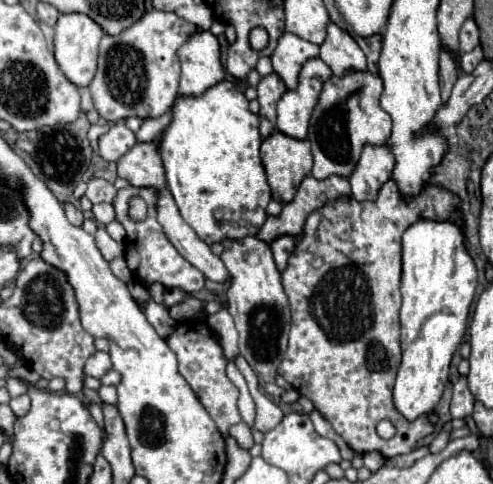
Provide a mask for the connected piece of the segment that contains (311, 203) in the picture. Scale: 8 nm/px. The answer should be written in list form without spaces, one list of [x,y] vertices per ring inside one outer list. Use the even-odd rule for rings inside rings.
[[[312,175],[306,177],[300,185],[300,189],[296,191],[294,201],[286,203],[282,207],[280,217],[268,217],[264,227],[258,233],[260,241],[266,241],[268,245],[284,235],[290,237],[302,237],[302,229],[304,229],[304,221],[306,217],[324,207],[330,201],[336,201],[340,197],[350,197],[350,183],[344,177],[328,177],[328,179],[314,179]]]

